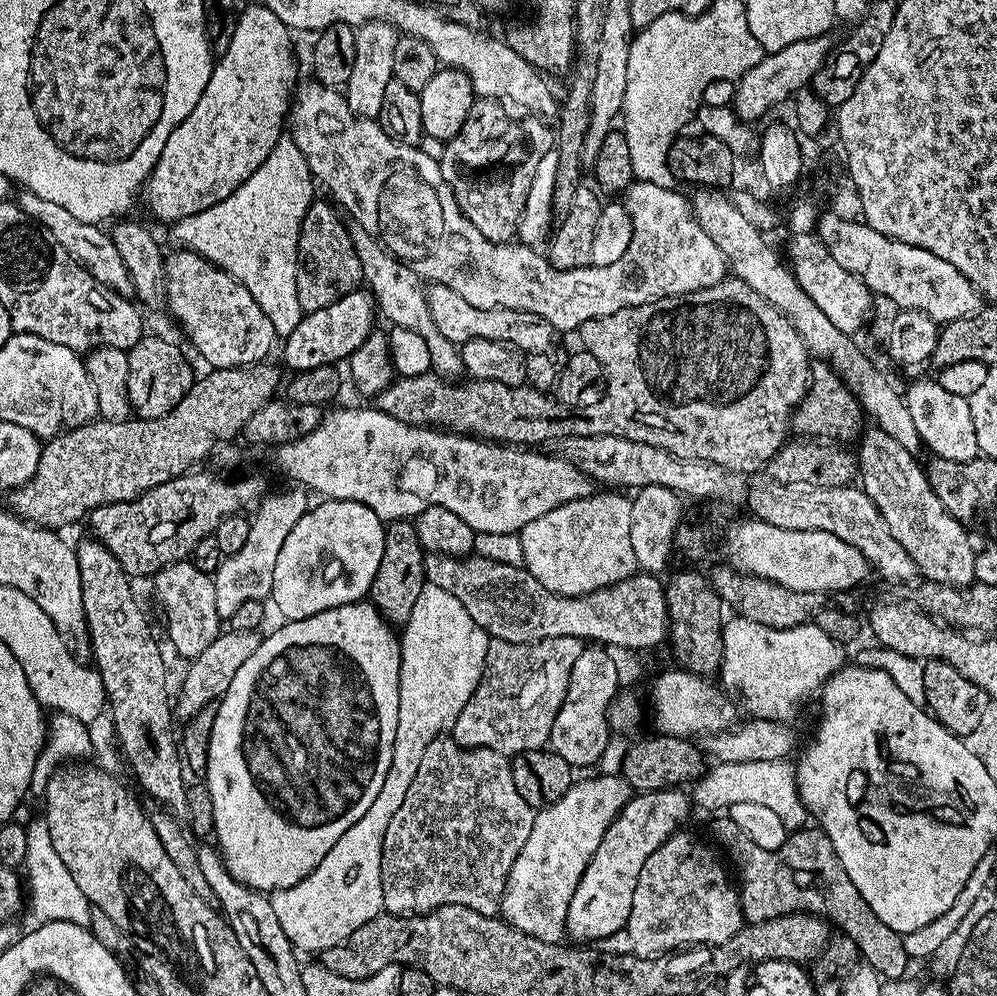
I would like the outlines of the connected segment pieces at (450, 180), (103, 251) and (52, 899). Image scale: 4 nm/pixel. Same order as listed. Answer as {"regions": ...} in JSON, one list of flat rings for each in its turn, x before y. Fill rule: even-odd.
{"regions":[[[483,98,473,99,470,106,470,114,466,114,466,122,462,122,462,130,453,140,443,145,444,153,439,153,442,178,450,186,462,214,488,240,495,244,503,244,511,241,517,235,517,224,523,207,526,206,527,194,530,192,530,184,534,173,537,172,538,162,542,156,554,148,548,140,536,140,536,132,532,132,532,118,511,120,504,116,503,107,498,106,497,101]],[[24,190,18,197,20,209,25,212,31,220,36,221,40,227,50,230,54,234,54,239,74,258,78,263,87,270,94,279,102,286,114,290,120,296,131,297,132,279,126,270,126,262,122,262,122,254,118,254,118,246,114,246,111,235,98,224,82,222,82,218,74,218,70,210,57,206,54,202,49,202,47,198,38,198,38,194]],[[42,819,27,821,26,824,26,858,22,865,28,871,30,888,30,904,32,900,33,925,49,924,50,922,74,922,85,926,90,922,92,905,88,903,86,894,82,894,78,882,74,882,70,870,62,863,58,850,54,850,54,842,50,842,50,826]]]}

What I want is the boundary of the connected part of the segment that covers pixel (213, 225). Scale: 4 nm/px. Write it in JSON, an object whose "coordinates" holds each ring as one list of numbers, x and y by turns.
{"coordinates":[[281,135,270,150,270,158,230,198,171,225,172,236,181,249,197,252,212,264,226,270,262,306,277,337,289,336,301,318,296,293,298,234,302,218,314,199,314,177,302,150,291,135]]}

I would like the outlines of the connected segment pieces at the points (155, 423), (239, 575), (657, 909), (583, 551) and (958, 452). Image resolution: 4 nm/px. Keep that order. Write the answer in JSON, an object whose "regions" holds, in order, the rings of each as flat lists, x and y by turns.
{"regions":[[[272,362,245,364,242,368,212,368,209,376,193,383,191,390,178,402,174,410,162,414,162,418,141,420,129,418,122,422,97,418,77,428,69,428,53,436,41,447,38,470,20,488,7,493,7,507,22,520,37,524,40,528,64,530,67,524,87,517,103,504,117,504,123,500,137,500,143,492,154,486,162,486,174,478,185,475,197,467,199,460,215,453,218,446,227,445,235,436,243,433,246,422,267,400,277,395,280,372]],[[288,486,285,492,269,491,255,509,251,517,250,535,238,554,230,554,221,559,218,570,214,573,214,594,218,602,218,614,228,618,243,603,251,600,267,601,274,586,274,566,278,562,278,554,282,550,282,542,286,542,286,534,298,526,298,518,302,518,310,507,309,493,300,486]],[[677,830,672,833,669,840,662,842,662,846,658,846,658,850,654,850,654,854,650,854,650,858,646,858,646,866,642,866,642,874,638,874,638,886,634,886,634,906,630,906,630,918,627,926,627,932,633,942,633,953,637,956,663,956,669,952,683,949,685,946,721,944,726,942,726,938,734,938,734,934,738,934,738,930,744,927,746,923,742,914,742,906,740,905,740,893,737,885,733,881,732,884,728,881,729,869,726,867,721,853,711,843,708,843,709,845,703,844,702,841,695,840,690,833,684,831]],[[600,490,586,498,566,502,542,514,542,518,534,518,534,522,526,522,524,529,518,533,522,544,523,567,534,574,534,578,538,578,546,590,554,590,554,594,559,596,585,596,635,576,638,569,634,545,630,543,631,509,632,501,627,495,616,490]],[[939,379,916,380,906,391,910,418,918,426,923,447,929,448,932,456,950,458,954,462,966,462,976,459,980,452,978,434,974,434,974,418,970,418,968,397,950,394,942,390]]]}

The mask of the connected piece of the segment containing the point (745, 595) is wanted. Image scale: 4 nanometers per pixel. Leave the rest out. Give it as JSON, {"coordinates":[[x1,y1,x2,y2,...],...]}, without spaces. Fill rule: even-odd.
{"coordinates":[[723,566,724,568,716,568,710,572,710,581,712,589,716,591,721,601,725,605,728,604,733,608,733,613,736,616,744,616,750,622,758,622,762,626,770,626,771,628,793,628,799,624,809,623,815,617,816,613,821,608,825,607,826,596,825,593,806,593,802,590,786,590,786,586,778,586,774,582,770,582,766,578,758,578,757,576,750,576,746,572,737,572,731,566]]}

